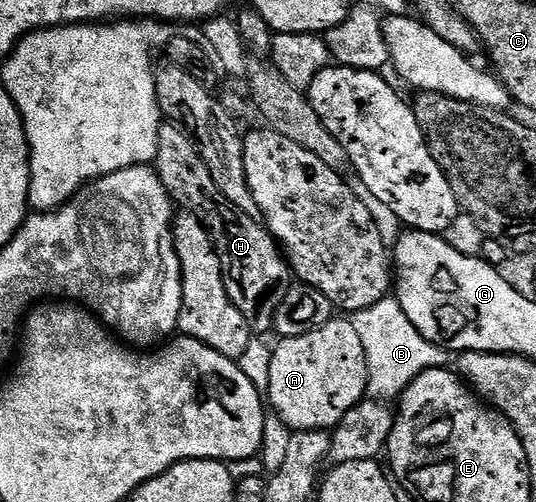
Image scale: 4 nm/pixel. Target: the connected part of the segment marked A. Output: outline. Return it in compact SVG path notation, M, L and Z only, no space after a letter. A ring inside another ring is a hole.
M333 318L326 326L314 330L310 334L286 336L279 343L280 345L276 344L272 348L270 358L270 380L266 400L271 411L292 432L305 432L306 430L323 432L335 429L336 425L342 422L344 415L355 404L365 399L367 390L367 358L363 352L362 341L358 338L351 319Z

